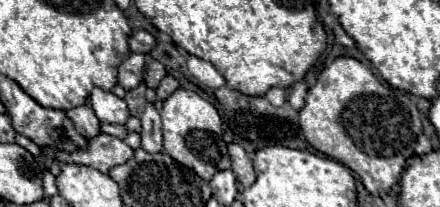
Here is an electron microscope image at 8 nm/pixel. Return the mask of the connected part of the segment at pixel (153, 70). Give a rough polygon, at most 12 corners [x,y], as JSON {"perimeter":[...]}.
{"perimeter":[[158,60],[146,66],[146,86],[158,88],[166,76],[164,66]]}

